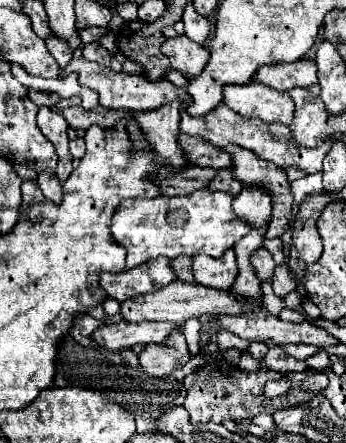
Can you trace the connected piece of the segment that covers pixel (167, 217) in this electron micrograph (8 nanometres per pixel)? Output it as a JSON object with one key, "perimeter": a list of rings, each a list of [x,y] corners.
{"perimeter":[[[197,190],[189,196],[157,196],[151,200],[131,198],[123,200],[113,216],[113,238],[127,248],[127,268],[135,268],[157,256],[177,258],[181,254],[197,256],[205,252],[211,258],[221,258],[237,240],[249,232],[249,224],[235,216],[231,208],[233,196],[229,192]]]}

